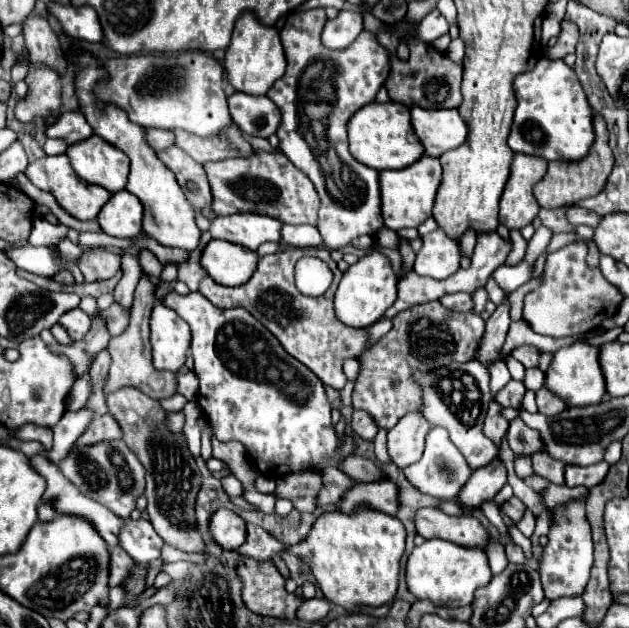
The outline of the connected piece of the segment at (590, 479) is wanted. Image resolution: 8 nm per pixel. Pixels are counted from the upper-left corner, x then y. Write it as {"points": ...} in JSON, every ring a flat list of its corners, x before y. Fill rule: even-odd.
{"points":[[599,461,595,465,587,465,587,467,567,465,565,467,565,485,567,487,587,487,587,489,591,489,605,479,607,469,609,469,607,461]]}

